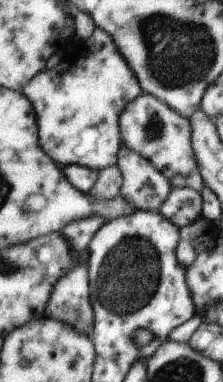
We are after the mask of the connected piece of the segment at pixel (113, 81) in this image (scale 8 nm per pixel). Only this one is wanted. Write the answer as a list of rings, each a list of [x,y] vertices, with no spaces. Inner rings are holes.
[[[95,28],[87,40],[69,48],[55,68],[43,68],[33,76],[21,92],[35,102],[43,150],[59,162],[59,168],[83,166],[101,172],[117,164],[121,150],[121,112],[143,94],[143,88],[111,34]]]

